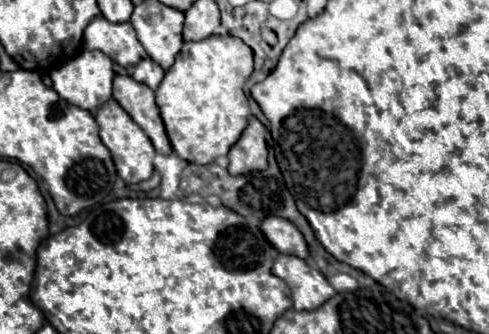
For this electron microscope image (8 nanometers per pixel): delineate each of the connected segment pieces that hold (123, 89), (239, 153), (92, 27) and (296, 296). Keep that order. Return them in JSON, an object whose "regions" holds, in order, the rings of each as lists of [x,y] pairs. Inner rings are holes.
{"regions":[[[[115,76],[113,98],[143,128],[159,154],[173,152],[151,88],[147,88],[145,84],[137,84],[131,76]]],[[[251,116],[249,126],[229,150],[229,174],[249,174],[263,172],[267,168],[267,144],[265,144],[265,126]]],[[[97,16],[85,30],[83,38],[85,50],[101,50],[113,62],[123,68],[135,66],[139,60],[147,56],[145,48],[135,36],[135,30],[129,22],[113,24],[103,16]]],[[[279,254],[273,264],[273,274],[291,288],[295,310],[315,310],[337,294],[317,268],[311,268],[297,256]]]]}

